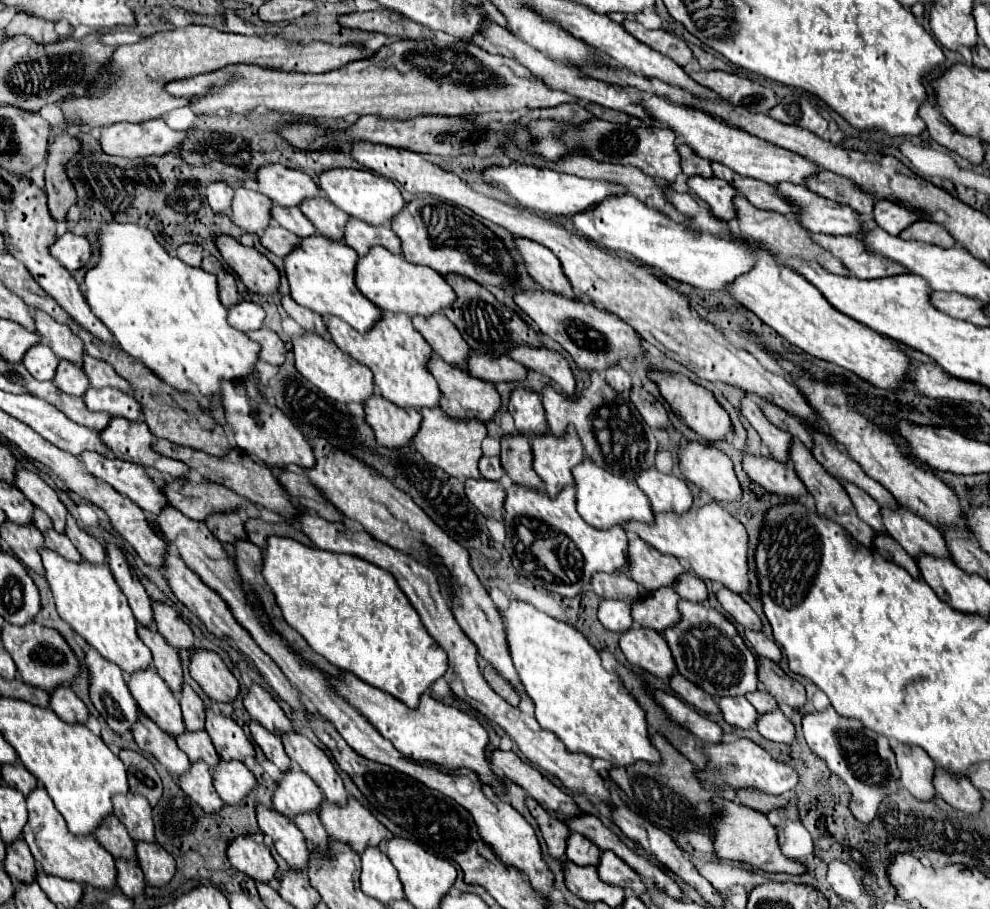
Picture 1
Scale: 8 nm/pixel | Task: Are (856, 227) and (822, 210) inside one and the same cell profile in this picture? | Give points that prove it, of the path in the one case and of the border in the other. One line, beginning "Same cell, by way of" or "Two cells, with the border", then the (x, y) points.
Same cell, by way of (851, 219)

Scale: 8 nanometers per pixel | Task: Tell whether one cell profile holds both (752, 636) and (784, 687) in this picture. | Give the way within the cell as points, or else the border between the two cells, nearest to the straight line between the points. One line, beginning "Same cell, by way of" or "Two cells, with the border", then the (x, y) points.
Two cells, with the border (757, 657), (767, 657), (767, 659), (770, 659), (771, 661), (774, 661), (775, 663), (779, 664)

